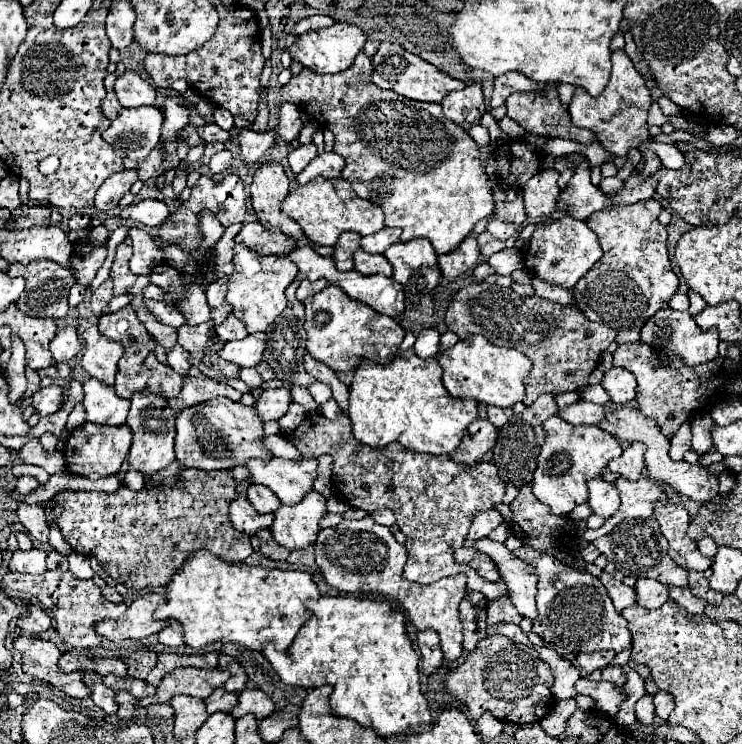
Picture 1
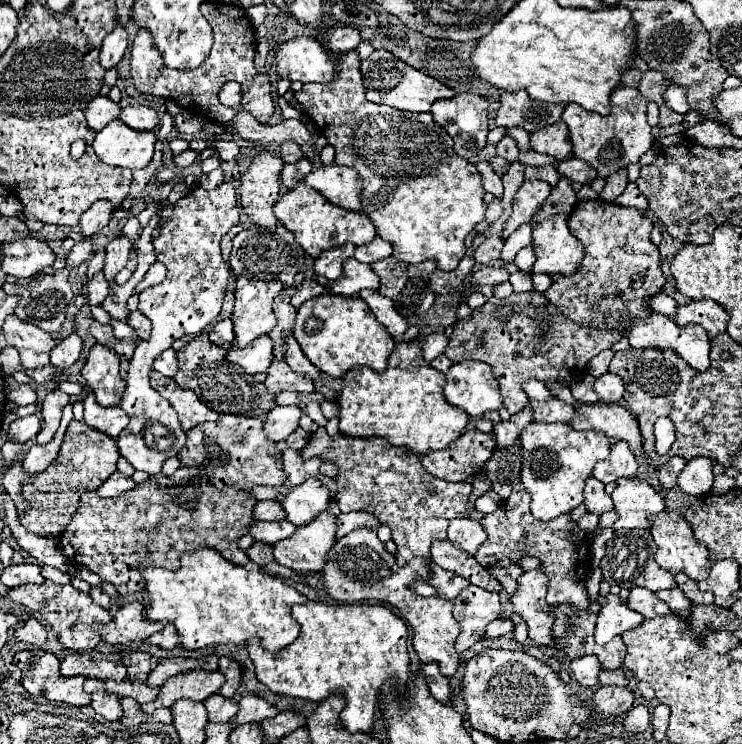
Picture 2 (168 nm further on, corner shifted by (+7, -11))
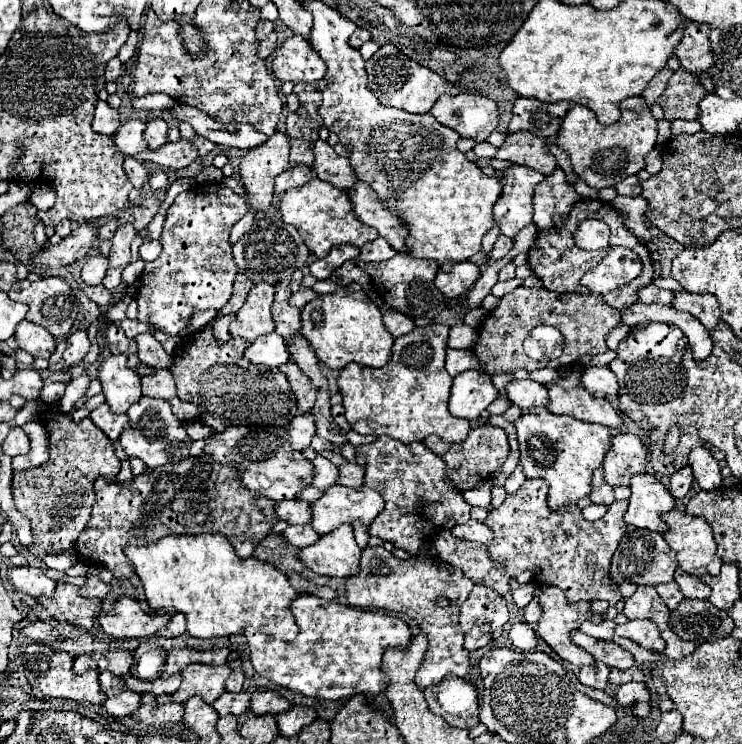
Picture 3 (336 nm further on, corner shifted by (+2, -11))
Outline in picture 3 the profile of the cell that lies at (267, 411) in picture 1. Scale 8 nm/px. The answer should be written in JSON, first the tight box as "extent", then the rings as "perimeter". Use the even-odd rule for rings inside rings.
{"extent":[286,412,316,450],"perimeter":[[[310,412],[298,414],[294,420],[290,420],[290,424],[286,426],[286,432],[290,436],[290,444],[296,450],[304,450],[306,446],[310,446],[310,440],[312,440],[312,436],[316,432],[314,416]]]}

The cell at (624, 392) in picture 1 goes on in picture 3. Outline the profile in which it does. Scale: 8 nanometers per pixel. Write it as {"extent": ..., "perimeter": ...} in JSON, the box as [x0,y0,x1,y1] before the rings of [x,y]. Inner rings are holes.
{"extent":[582,366,620,396],"perimeter":[[[600,366],[600,368],[586,368],[582,374],[582,386],[588,392],[596,392],[602,390],[608,396],[616,396],[620,386],[616,382],[614,372],[608,366]]]}

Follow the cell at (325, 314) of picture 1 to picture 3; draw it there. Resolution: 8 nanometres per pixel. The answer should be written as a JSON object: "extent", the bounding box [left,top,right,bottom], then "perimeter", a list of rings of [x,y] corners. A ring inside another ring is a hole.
{"extent":[302,284,394,370],"perimeter":[[[348,284],[334,294],[322,294],[302,308],[302,336],[314,348],[316,358],[332,370],[350,362],[382,368],[392,354],[394,336],[384,328],[380,308],[366,296],[360,284]]]}

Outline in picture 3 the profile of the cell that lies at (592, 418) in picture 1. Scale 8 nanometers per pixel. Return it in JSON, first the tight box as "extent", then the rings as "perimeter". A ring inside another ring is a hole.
{"extent":[508,380,548,412],"perimeter":[[[512,380],[508,386],[508,400],[522,408],[522,412],[530,412],[538,406],[548,406],[548,392],[542,384],[534,380]]]}

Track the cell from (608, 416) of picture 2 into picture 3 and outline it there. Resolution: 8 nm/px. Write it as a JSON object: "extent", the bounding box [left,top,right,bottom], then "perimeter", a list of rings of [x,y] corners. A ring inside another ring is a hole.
{"extent":[546,370,624,428],"perimeter":[[[574,370],[566,378],[558,378],[556,382],[550,382],[546,388],[550,392],[550,404],[548,410],[552,414],[566,414],[576,420],[602,424],[608,428],[620,428],[624,424],[624,418],[620,410],[612,408],[612,404],[604,398],[598,400],[586,388],[580,384],[582,372]]]}

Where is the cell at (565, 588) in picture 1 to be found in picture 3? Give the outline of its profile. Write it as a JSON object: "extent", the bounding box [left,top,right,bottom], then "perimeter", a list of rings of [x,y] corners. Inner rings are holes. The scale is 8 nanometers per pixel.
{"extent":[572,630,634,670],"perimeter":[[[574,630],[572,632],[572,640],[576,646],[584,648],[586,652],[590,652],[596,660],[602,660],[604,664],[608,664],[610,668],[618,668],[618,670],[626,670],[630,666],[634,666],[634,656],[624,650],[622,646],[618,646],[616,642],[606,642],[606,640],[596,640],[588,634],[584,634],[582,630]]]}

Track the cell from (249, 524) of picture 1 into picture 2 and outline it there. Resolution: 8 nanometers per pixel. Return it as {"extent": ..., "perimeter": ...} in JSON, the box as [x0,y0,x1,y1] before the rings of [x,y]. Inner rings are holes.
{"extent":[249,520,297,544],"perimeter":[[[283,520],[283,522],[255,522],[249,528],[249,534],[259,542],[277,544],[279,540],[291,538],[295,534],[295,530],[297,530],[297,526],[293,526],[289,520]]]}

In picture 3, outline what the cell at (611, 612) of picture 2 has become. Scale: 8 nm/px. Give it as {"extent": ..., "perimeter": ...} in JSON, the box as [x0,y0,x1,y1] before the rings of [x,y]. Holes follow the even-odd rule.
{"extent":[614,620,664,650],"perimeter":[[[628,620],[614,628],[614,636],[624,636],[648,650],[664,650],[664,640],[652,620]]]}

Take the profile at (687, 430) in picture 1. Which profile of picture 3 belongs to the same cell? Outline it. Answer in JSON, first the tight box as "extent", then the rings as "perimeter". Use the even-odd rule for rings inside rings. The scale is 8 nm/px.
{"extent":[670,466,692,498],"perimeter":[[[684,466],[684,468],[680,468],[672,478],[670,478],[670,494],[674,496],[674,498],[682,498],[688,490],[690,490],[690,486],[692,486],[692,468],[690,466]]]}

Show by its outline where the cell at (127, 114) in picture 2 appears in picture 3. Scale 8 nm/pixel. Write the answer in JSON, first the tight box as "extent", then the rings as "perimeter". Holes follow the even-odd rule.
{"extent":[144,118,168,148],"perimeter":[[[152,118],[152,120],[146,120],[146,132],[144,132],[144,138],[148,142],[150,148],[158,148],[162,144],[168,142],[166,138],[168,134],[168,126],[162,118]]]}

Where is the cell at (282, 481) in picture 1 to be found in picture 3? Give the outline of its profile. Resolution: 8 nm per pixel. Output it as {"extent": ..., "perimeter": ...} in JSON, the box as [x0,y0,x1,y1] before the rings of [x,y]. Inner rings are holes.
{"extent":[310,484,382,534],"perimeter":[[[334,484],[310,504],[310,526],[318,534],[328,534],[340,524],[352,524],[354,520],[370,524],[382,512],[382,506],[382,496],[372,488],[362,486],[354,490],[342,484]]]}

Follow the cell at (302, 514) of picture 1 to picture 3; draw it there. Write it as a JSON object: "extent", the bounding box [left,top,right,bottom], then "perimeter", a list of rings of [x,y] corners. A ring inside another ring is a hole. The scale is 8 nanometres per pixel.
{"extent":[298,524,360,578],"perimeter":[[[342,524],[342,528],[320,536],[310,548],[298,550],[298,558],[316,574],[346,578],[358,570],[360,548],[354,540],[352,526]]]}

